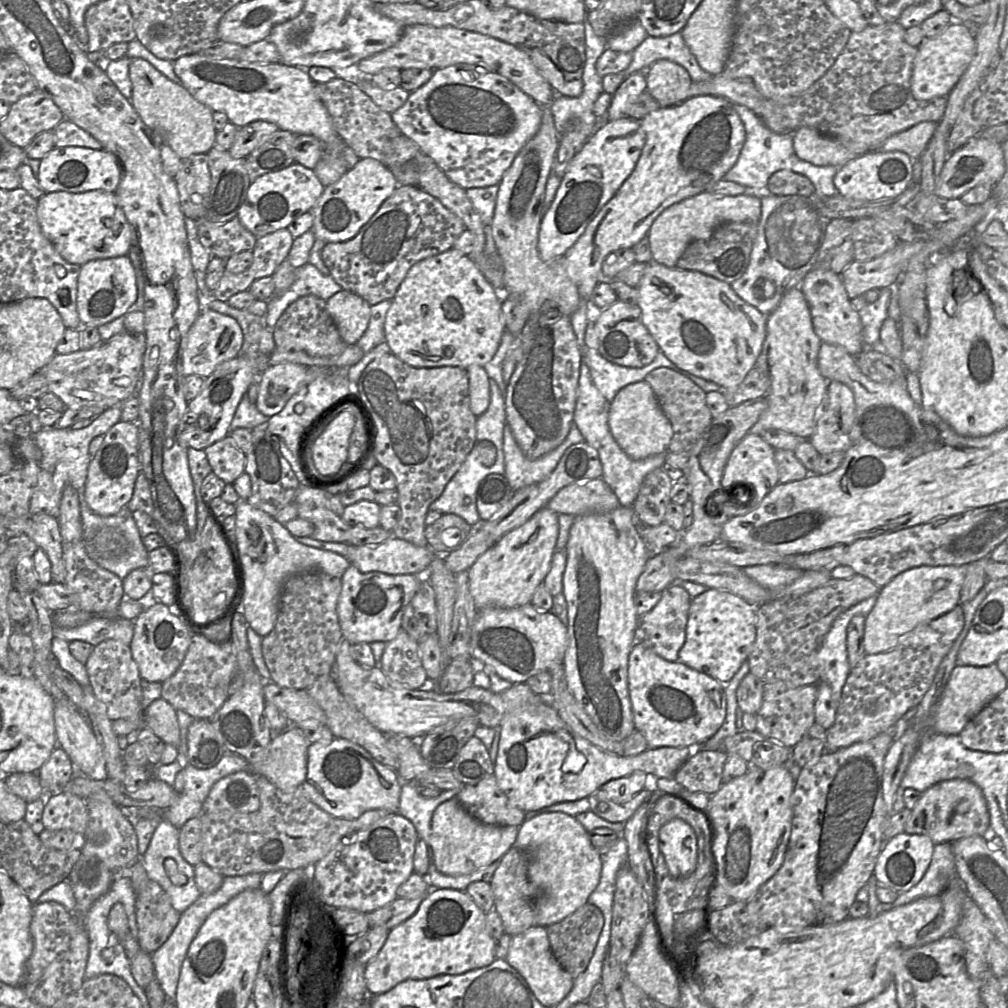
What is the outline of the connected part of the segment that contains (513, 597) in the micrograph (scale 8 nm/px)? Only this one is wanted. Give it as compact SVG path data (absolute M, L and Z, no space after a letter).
M543 507L520 527L501 537L469 568L469 588L477 610L486 607L516 608L531 602L538 586L548 574L559 535L558 513Z

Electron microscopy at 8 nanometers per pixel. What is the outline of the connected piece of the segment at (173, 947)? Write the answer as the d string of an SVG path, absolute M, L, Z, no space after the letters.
M251 873L243 876L224 877L221 887L211 894L201 894L198 899L181 913L179 922L167 941L154 953L151 960L155 977L159 981L166 997L174 1002L182 964L189 947L207 917L217 908L228 903L232 898L247 889L260 889L263 874Z

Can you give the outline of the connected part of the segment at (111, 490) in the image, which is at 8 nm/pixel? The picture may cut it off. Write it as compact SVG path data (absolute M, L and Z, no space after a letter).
M121 420L104 435L99 451L92 457L84 488L90 509L101 516L116 515L131 500L139 472L138 423Z

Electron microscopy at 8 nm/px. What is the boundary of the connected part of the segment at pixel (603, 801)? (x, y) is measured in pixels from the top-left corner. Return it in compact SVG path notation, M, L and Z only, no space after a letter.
M650 785L646 790L643 789L635 795L630 801L616 804L600 788L588 797L590 810L609 822L627 822L653 791L655 791L654 787Z

